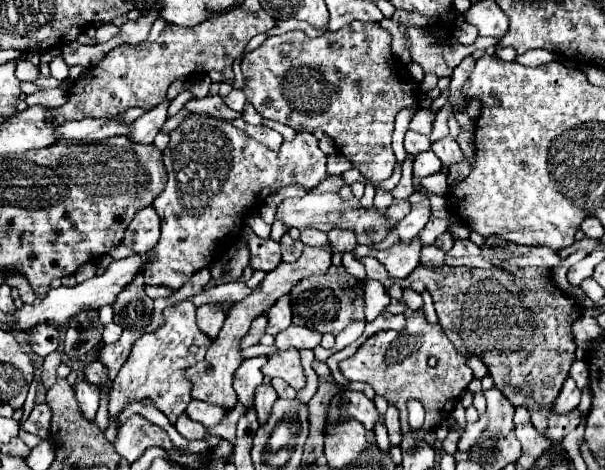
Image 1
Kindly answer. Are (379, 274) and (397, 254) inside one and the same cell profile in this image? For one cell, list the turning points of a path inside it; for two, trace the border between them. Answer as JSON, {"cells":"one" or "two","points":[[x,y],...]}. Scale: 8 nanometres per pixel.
{"cells":"two","points":[[356,256],[372,255],[372,257],[382,262],[382,265],[387,269],[389,278],[391,278]]}

